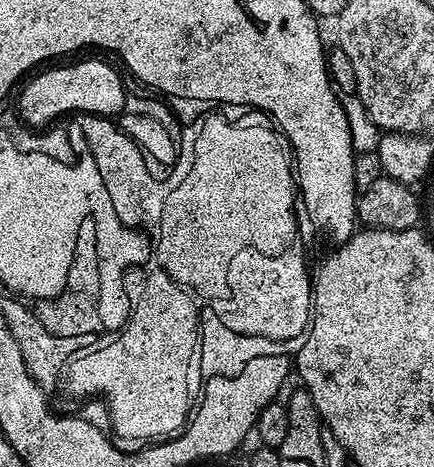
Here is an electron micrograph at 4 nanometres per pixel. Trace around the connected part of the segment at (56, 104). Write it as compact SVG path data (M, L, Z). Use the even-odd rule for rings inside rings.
M87 60L53 68L29 80L31 79L24 83L18 93L18 117L25 125L34 129L48 127L62 116L72 113L112 117L122 110L127 93L126 85L123 86L118 72L101 60Z

